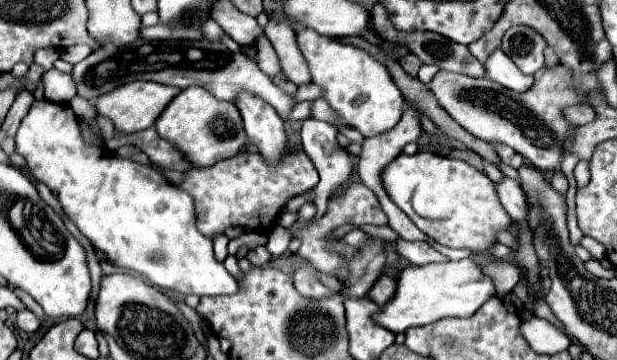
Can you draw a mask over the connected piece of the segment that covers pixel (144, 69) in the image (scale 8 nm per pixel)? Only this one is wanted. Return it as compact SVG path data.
M141 37L129 47L99 47L87 59L77 63L71 75L77 83L77 95L85 99L97 99L123 83L141 79L171 83L179 89L201 85L217 99L229 103L235 103L239 93L247 91L269 103L283 121L287 121L291 109L295 107L295 99L279 89L271 77L257 67L255 59L249 59L243 53L231 53L223 43L213 41L155 41Z

